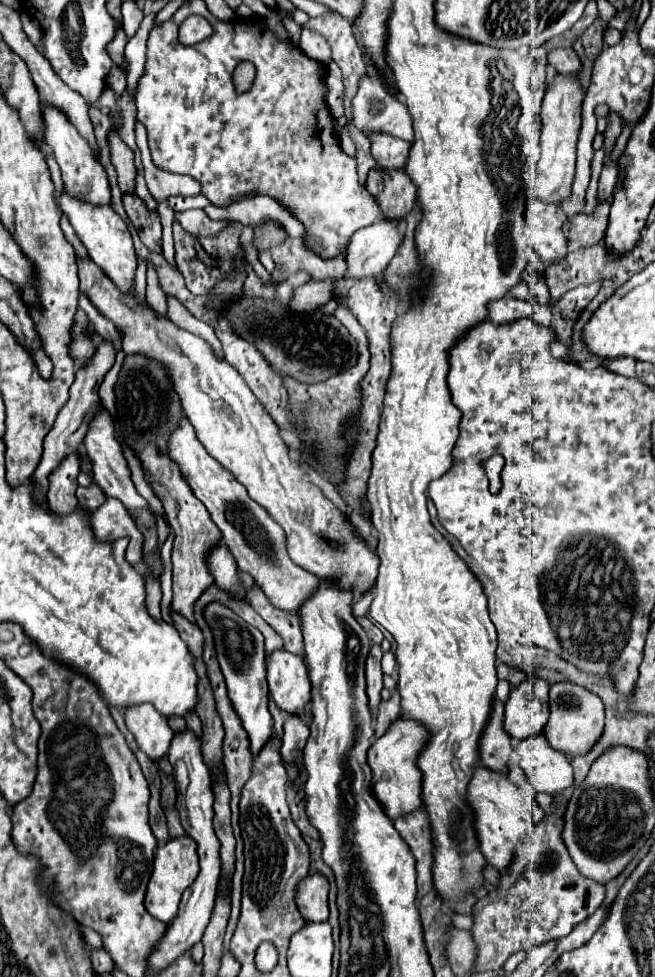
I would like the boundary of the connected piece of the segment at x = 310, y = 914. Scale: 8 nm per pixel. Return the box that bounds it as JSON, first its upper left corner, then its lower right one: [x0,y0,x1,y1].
[295,872,329,922]

